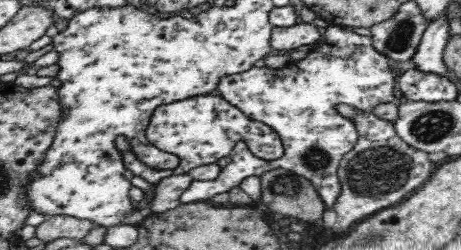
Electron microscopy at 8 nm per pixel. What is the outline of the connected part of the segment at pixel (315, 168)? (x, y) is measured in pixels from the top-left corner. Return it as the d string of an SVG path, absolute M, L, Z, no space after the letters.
M329 25L316 48L301 60L290 61L279 69L252 67L240 74L223 76L215 93L250 119L273 128L283 144L283 155L274 160L261 159L250 153L246 143L238 142L229 152L230 163L220 169L216 180L193 181L182 194L182 203L228 193L240 187L244 178L260 178L266 172L284 168L306 177L326 206L332 207L342 193L338 166L358 142L354 121L337 114L333 106L346 103L361 112L372 113L380 104L392 104L396 100L394 92L399 75L392 67L392 59L374 48L370 36Z

